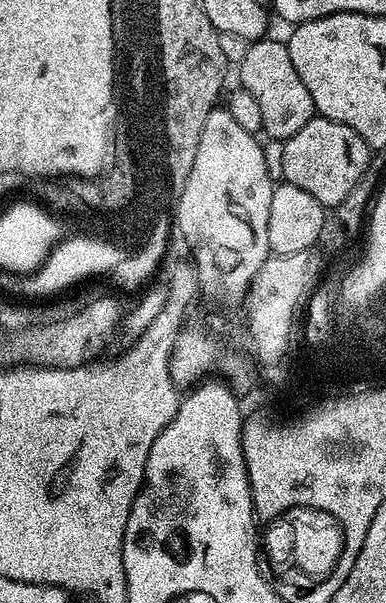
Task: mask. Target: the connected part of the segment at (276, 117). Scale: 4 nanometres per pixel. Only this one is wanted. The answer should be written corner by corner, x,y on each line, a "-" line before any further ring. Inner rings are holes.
263,38
245,45
246,53
238,64
237,83
252,98
256,98
260,106
260,118
262,119
262,132
270,135
275,142
287,140
300,126
314,119
314,103
312,94
308,94
308,86
296,74
296,66
292,66
292,54
288,54
285,43
280,39
270,40

